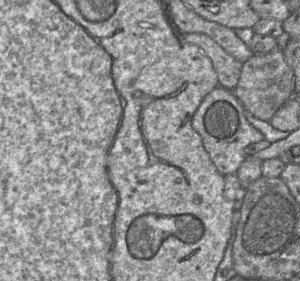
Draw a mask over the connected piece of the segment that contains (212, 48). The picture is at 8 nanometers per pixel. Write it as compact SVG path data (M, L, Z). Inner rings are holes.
M186 33L187 43L196 45L211 60L217 73L219 85L233 91L240 78L242 64L229 55L210 37L201 33Z

